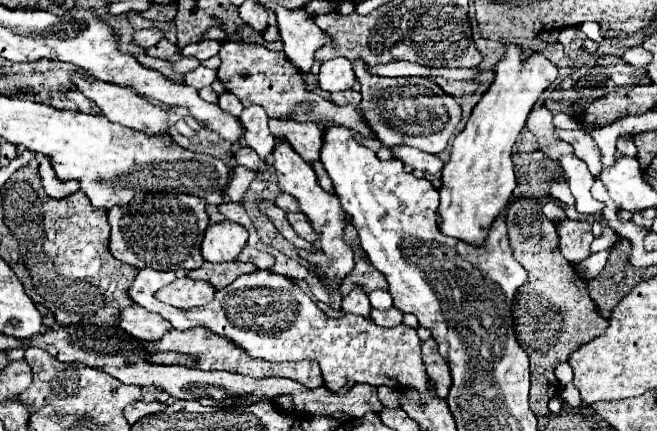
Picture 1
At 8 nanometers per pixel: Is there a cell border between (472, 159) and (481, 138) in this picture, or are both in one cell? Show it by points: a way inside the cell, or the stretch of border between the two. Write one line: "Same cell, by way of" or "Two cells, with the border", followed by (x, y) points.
Same cell, by way of (475, 149)

